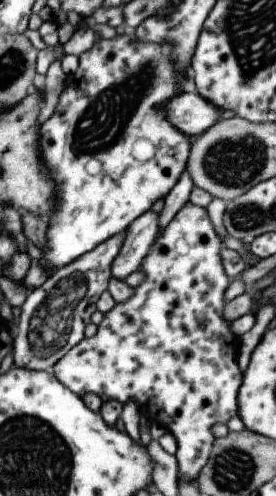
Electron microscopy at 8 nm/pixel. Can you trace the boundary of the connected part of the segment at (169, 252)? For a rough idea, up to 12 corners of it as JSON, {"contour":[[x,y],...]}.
{"contour":[[187,202],[145,278],[51,373],[130,401],[178,480],[238,415],[231,284]]}

